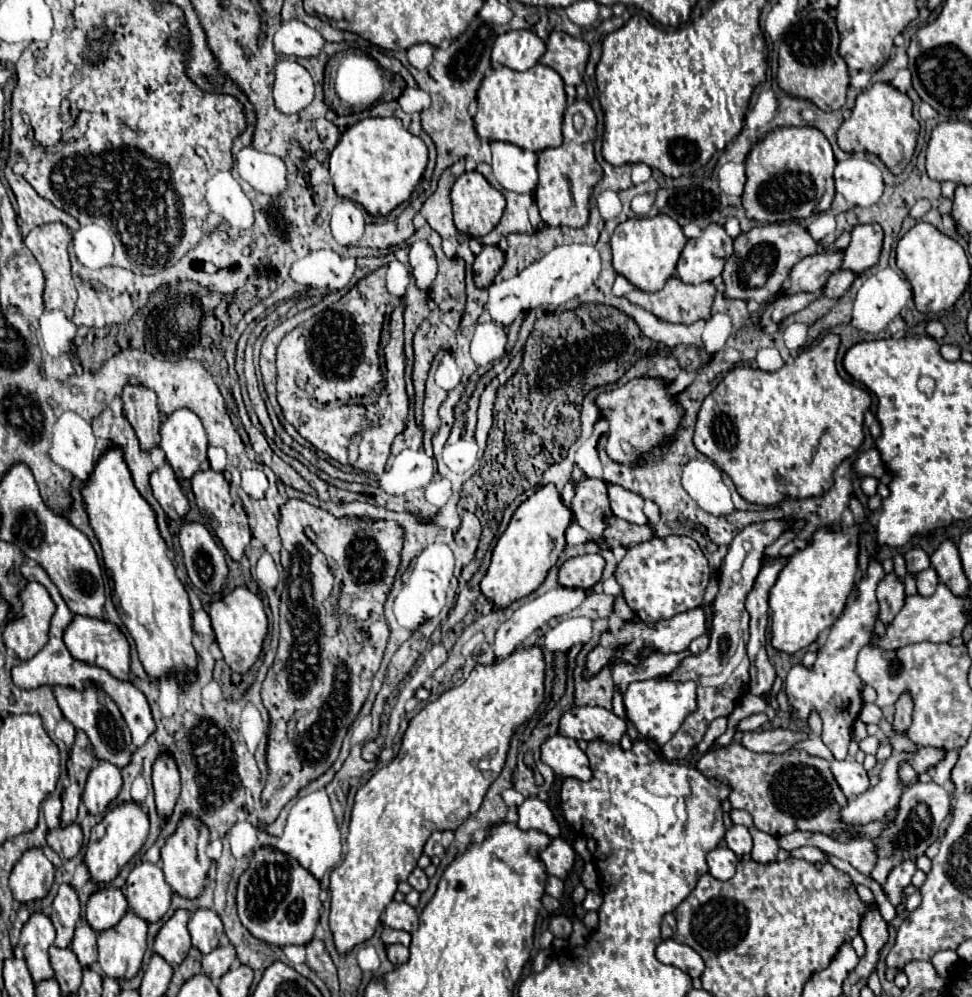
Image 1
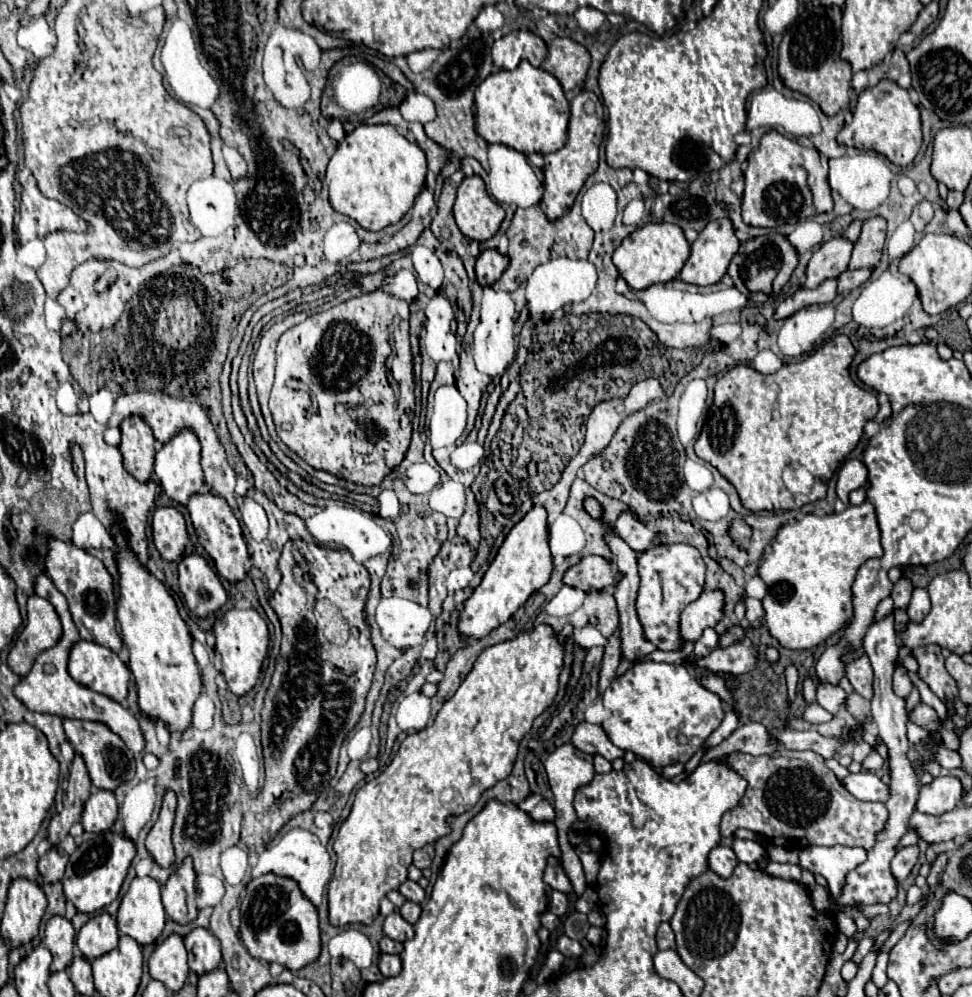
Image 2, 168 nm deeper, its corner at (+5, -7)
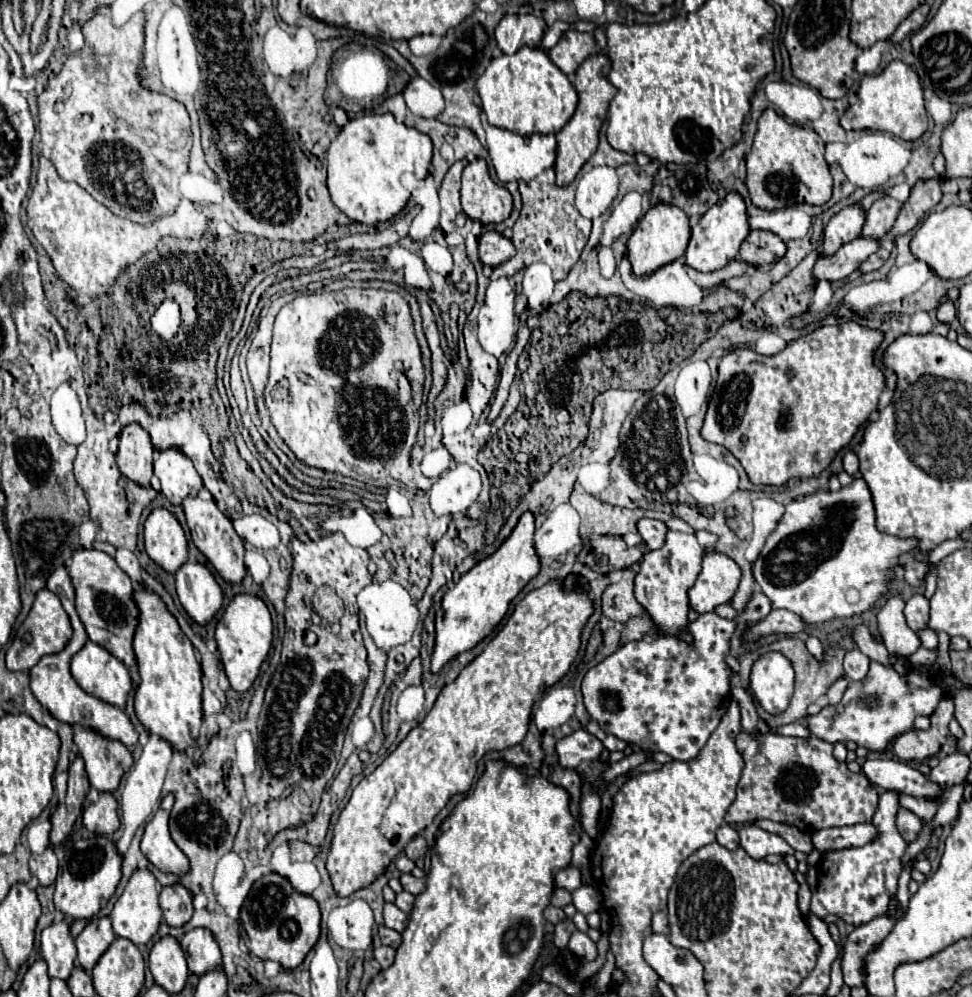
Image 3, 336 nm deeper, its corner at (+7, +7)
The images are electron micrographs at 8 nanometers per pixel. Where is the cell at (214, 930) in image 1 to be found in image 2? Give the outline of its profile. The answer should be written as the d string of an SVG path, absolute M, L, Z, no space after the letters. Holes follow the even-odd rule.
M196 927L184 937L184 943L188 949L188 965L196 975L212 971L220 965L220 941L212 931Z

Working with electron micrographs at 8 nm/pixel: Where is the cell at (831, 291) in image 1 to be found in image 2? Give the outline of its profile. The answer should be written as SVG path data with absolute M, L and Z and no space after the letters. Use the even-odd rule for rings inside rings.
M858 269L858 271L844 271L838 277L838 295L850 293L854 287L860 287L864 281L868 281L870 269Z

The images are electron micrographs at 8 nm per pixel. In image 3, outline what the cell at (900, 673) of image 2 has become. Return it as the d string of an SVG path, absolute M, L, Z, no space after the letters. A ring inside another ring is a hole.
M890 597L884 609L878 613L878 629L890 653L908 657L920 647L920 637L906 625L902 609L904 601L900 597Z

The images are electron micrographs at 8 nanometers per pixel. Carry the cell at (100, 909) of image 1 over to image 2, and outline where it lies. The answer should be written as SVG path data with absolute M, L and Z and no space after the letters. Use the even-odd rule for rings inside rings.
M98 913L92 919L88 919L80 933L78 933L78 949L86 959L100 957L108 951L112 951L118 943L118 925L112 919L110 913Z

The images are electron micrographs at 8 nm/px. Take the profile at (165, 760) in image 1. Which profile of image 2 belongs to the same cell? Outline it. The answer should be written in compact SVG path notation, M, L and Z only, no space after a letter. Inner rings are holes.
M166 789L162 795L162 807L158 819L146 837L146 849L150 851L154 861L162 867L170 867L174 863L174 849L170 841L174 811L176 811L176 793L172 789Z

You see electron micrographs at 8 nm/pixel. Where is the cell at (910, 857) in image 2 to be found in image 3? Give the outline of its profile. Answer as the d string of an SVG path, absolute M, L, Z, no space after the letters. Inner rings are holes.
M900 807L896 815L896 827L898 827L898 833L902 833L906 841L914 841L922 829L922 821L910 809Z

